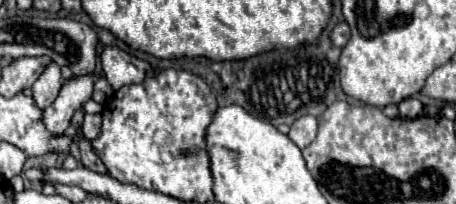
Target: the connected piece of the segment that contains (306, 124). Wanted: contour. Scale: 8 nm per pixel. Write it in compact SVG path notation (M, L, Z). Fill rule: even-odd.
M302 116L290 126L288 138L300 148L304 150L314 138L316 138L316 118L314 116Z

